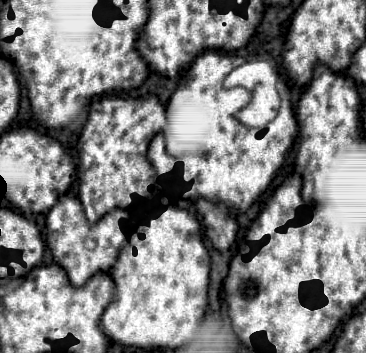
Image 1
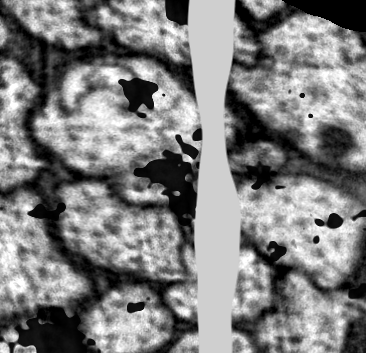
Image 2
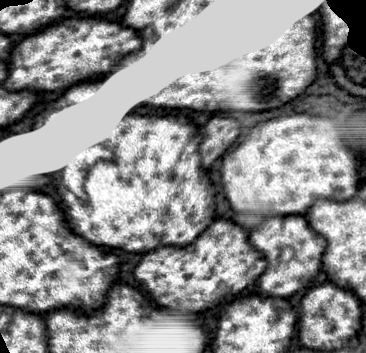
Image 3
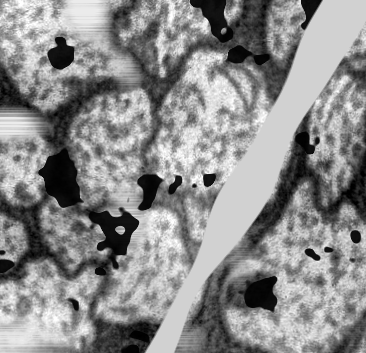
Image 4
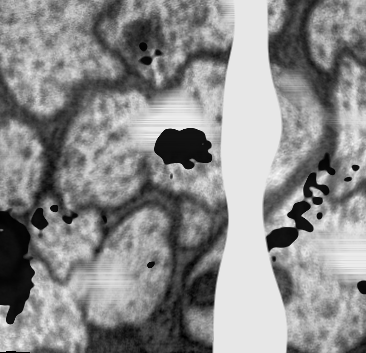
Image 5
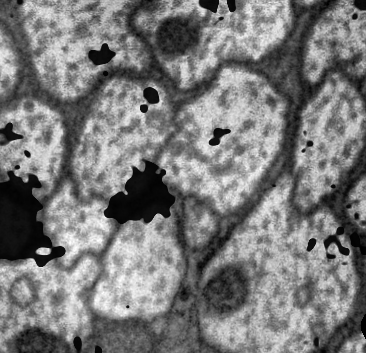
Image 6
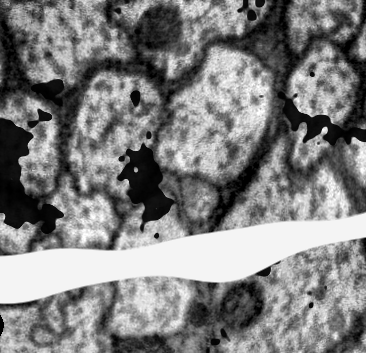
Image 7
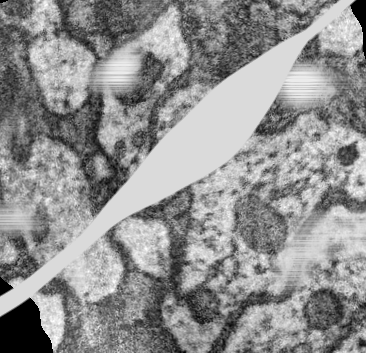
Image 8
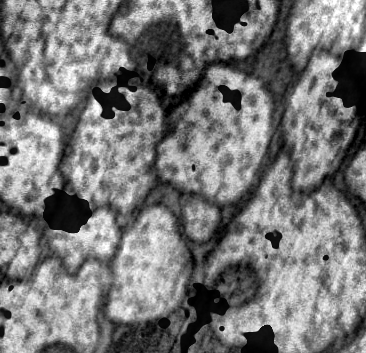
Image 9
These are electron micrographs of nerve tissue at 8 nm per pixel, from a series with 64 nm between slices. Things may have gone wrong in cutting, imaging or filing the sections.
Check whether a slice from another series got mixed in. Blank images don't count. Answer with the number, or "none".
8

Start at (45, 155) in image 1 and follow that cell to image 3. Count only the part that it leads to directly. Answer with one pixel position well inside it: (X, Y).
(252, 333)

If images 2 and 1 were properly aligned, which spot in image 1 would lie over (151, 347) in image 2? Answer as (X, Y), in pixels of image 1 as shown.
(12, 194)

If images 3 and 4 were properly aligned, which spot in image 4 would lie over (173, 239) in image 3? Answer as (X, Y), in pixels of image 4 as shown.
(156, 135)

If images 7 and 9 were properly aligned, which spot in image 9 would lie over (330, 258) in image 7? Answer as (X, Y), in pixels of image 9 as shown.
(329, 250)

